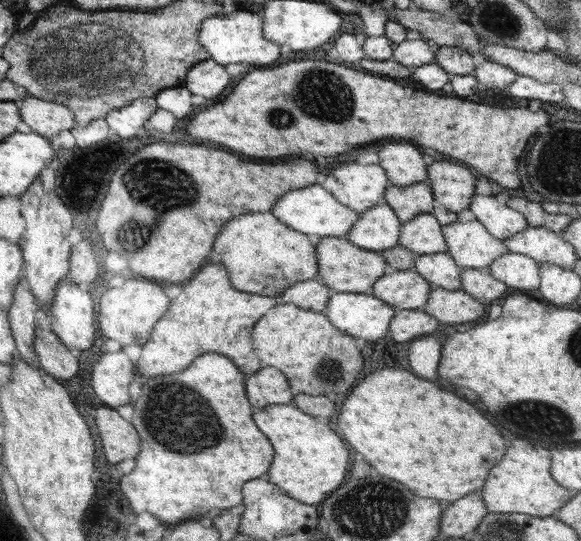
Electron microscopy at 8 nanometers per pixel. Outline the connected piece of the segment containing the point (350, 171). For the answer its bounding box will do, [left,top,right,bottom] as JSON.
[322,163,391,214]

